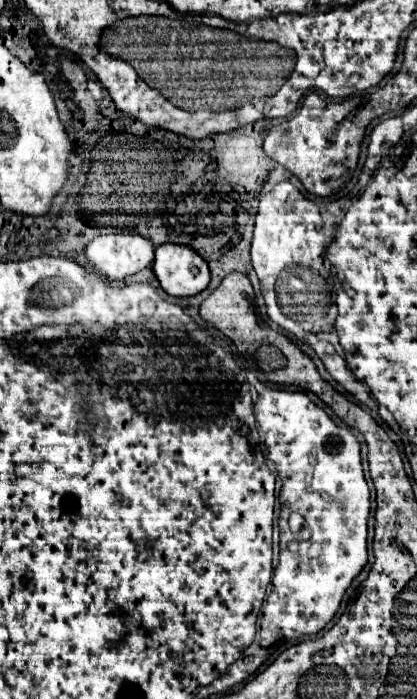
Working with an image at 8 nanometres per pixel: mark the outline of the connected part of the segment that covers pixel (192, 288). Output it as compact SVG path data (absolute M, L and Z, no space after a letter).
M164 243L156 247L156 259L152 271L160 281L160 287L174 297L196 295L206 289L210 271L206 261L184 245Z

